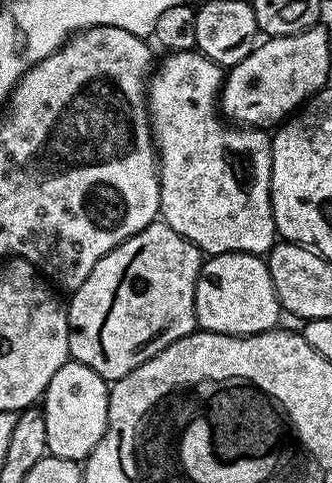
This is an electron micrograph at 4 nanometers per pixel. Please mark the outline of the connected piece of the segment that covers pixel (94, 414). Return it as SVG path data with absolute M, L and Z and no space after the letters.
M72 360L65 362L63 368L51 376L51 384L47 384L43 399L48 453L63 460L84 463L95 444L103 440L109 423L109 387L110 383L101 378L99 372L91 372L87 364Z

